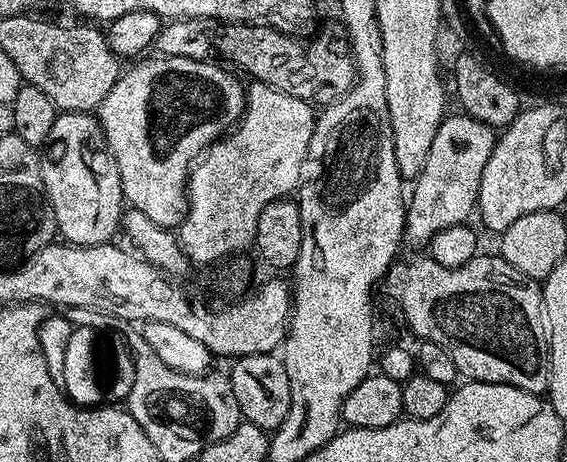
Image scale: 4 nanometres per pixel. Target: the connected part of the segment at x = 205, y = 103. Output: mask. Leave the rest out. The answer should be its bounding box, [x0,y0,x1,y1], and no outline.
[99,54,247,229]

